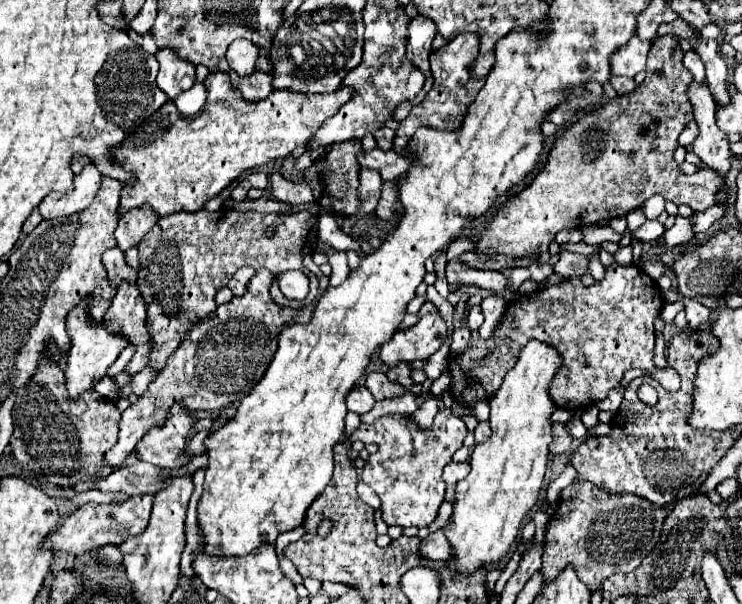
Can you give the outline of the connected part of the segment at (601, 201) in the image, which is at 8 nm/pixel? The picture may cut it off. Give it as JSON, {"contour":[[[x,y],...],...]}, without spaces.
{"contour":[[[661,36],[653,42],[647,58],[643,86],[637,86],[631,94],[617,96],[607,104],[587,112],[575,124],[563,128],[561,136],[557,136],[553,148],[549,150],[547,162],[541,172],[533,178],[533,182],[523,188],[517,196],[509,198],[493,216],[493,220],[485,226],[475,242],[475,252],[479,256],[493,258],[497,254],[509,258],[525,258],[531,254],[547,252],[549,242],[557,236],[557,232],[565,228],[585,228],[603,220],[613,220],[627,216],[631,208],[641,208],[643,202],[655,194],[663,196],[667,202],[687,204],[693,212],[703,212],[713,206],[715,194],[721,190],[721,180],[709,168],[693,176],[685,176],[679,170],[679,164],[673,158],[675,148],[679,146],[677,138],[687,122],[693,120],[693,108],[687,98],[687,86],[693,80],[693,74],[683,66],[683,50],[675,36]]]}

